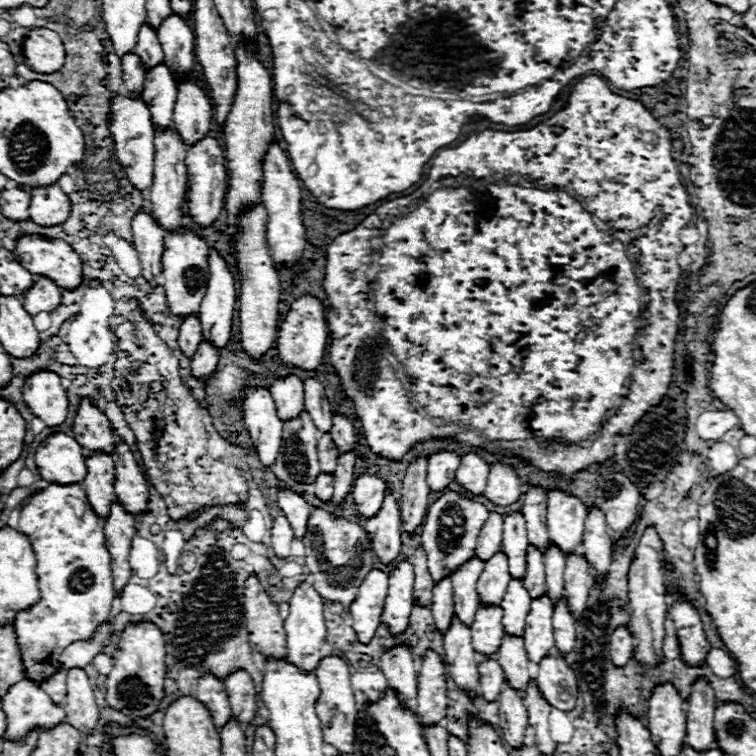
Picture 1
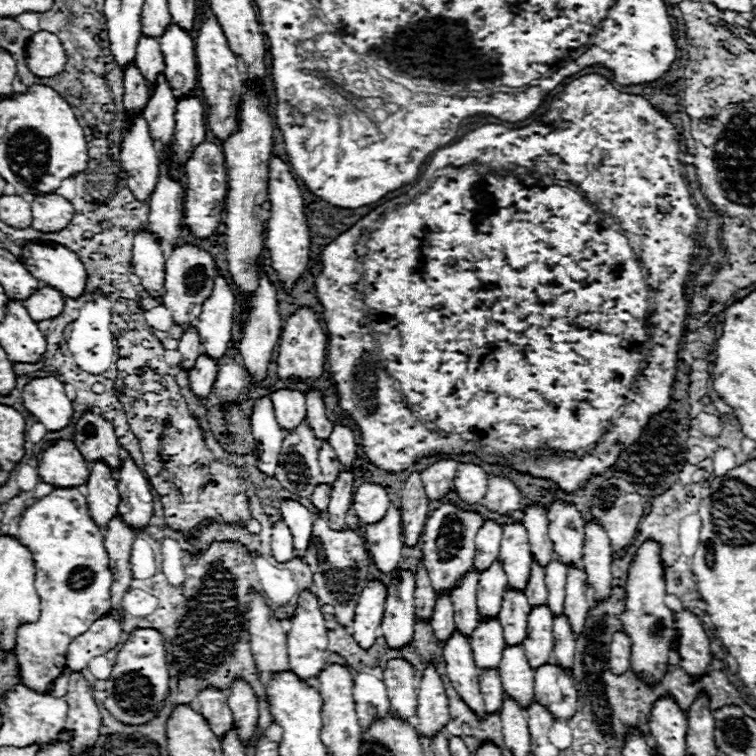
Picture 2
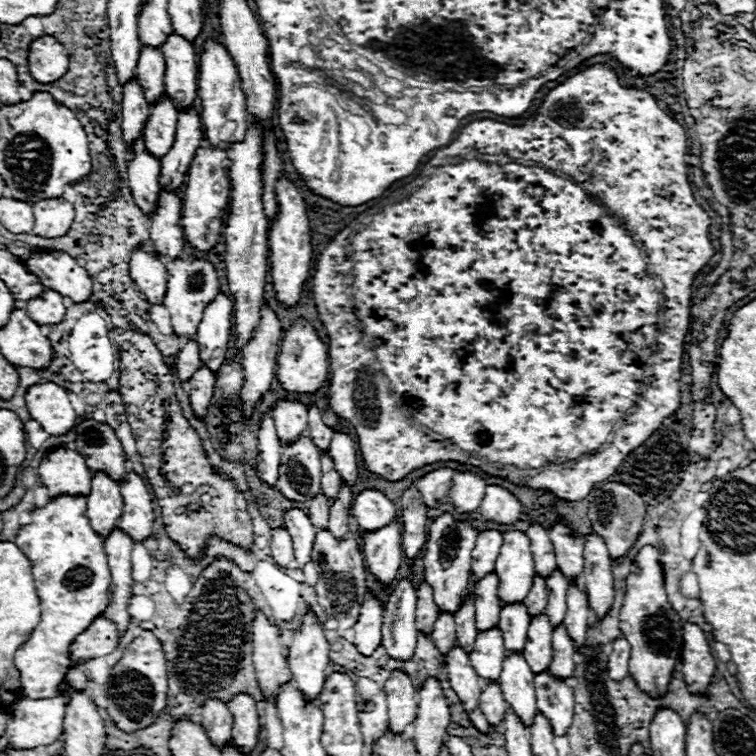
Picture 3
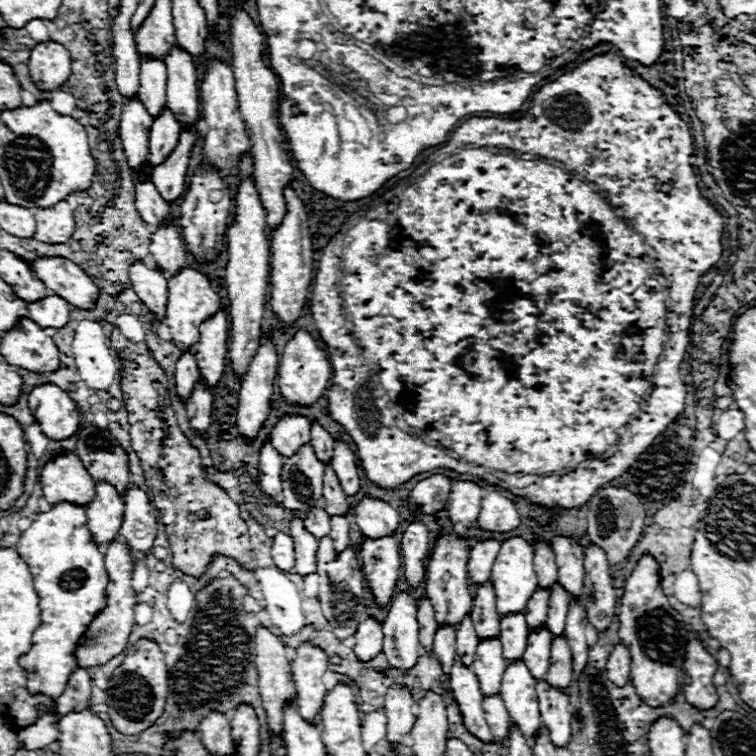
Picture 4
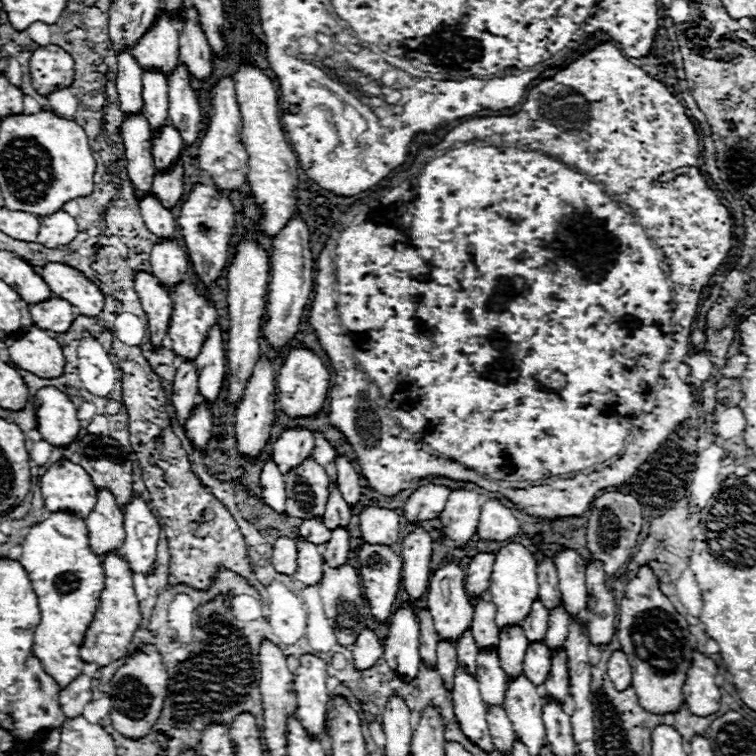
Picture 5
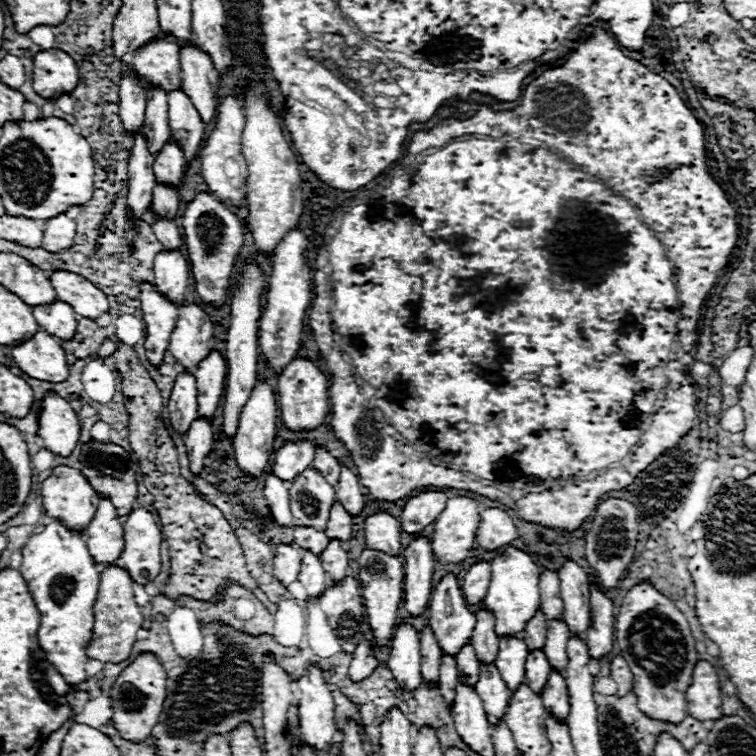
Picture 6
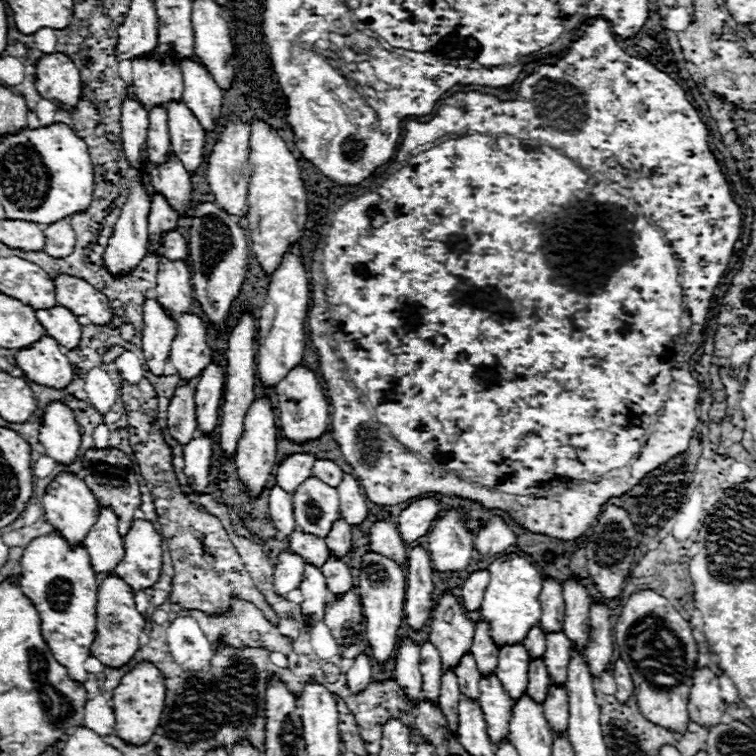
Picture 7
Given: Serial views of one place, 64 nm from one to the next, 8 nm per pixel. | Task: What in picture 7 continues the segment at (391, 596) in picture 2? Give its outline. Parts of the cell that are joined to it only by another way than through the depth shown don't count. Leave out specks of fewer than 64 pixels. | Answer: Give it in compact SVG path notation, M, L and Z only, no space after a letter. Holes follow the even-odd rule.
M404 638L398 648L394 678L412 704L418 704L418 700L422 698L422 674L418 666L420 666L420 646Z

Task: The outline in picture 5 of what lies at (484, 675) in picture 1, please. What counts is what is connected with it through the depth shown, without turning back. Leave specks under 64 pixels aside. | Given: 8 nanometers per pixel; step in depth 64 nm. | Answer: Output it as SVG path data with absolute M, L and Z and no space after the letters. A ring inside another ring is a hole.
M494 706L492 710L488 710L488 726L492 730L494 748L500 750L500 754L510 754L512 742L516 742L516 736L506 712L500 706Z

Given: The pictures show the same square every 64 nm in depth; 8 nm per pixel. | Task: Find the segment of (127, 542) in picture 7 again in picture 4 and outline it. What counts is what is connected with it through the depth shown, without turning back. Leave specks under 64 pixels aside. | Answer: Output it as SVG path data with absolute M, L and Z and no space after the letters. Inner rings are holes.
M128 488L124 492L124 520L122 520L120 536L128 542L134 562L138 552L146 556L152 550L158 532L156 526L158 520L154 516L146 492L142 492L140 488Z

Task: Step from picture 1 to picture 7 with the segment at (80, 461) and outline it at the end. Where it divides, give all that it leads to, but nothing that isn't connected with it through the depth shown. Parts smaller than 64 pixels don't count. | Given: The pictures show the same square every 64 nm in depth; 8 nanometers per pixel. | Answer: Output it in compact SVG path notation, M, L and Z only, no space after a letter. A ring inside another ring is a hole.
M66 472L58 474L56 480L46 488L46 494L42 496L42 508L44 508L44 518L50 522L50 526L54 530L60 530L60 536L72 546L82 546L84 538L88 536L90 526L96 524L98 512L100 512L98 502L88 490L88 486L84 484L84 480L76 478L74 474L66 474Z

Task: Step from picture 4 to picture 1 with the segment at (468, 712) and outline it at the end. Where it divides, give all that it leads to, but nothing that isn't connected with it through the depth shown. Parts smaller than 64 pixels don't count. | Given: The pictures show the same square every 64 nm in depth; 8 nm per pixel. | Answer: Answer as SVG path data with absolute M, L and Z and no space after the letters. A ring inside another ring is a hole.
M454 616L452 626L444 634L444 662L448 676L470 698L478 698L478 654L472 648L470 628Z

